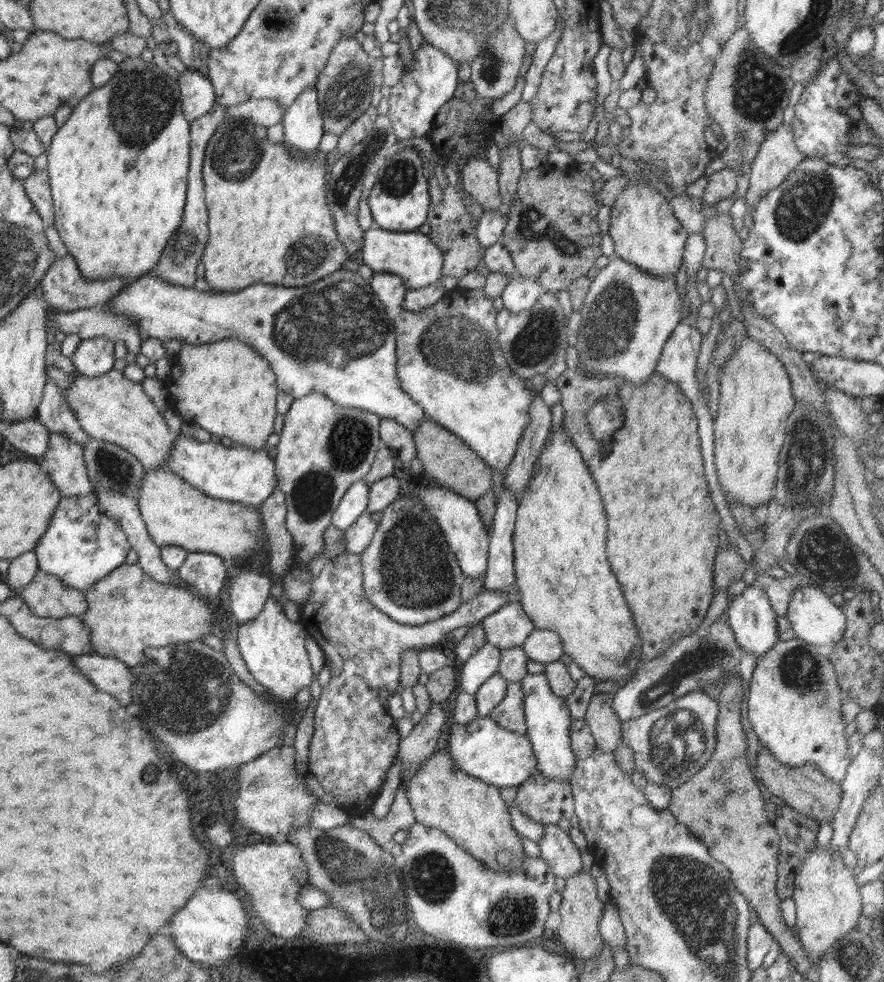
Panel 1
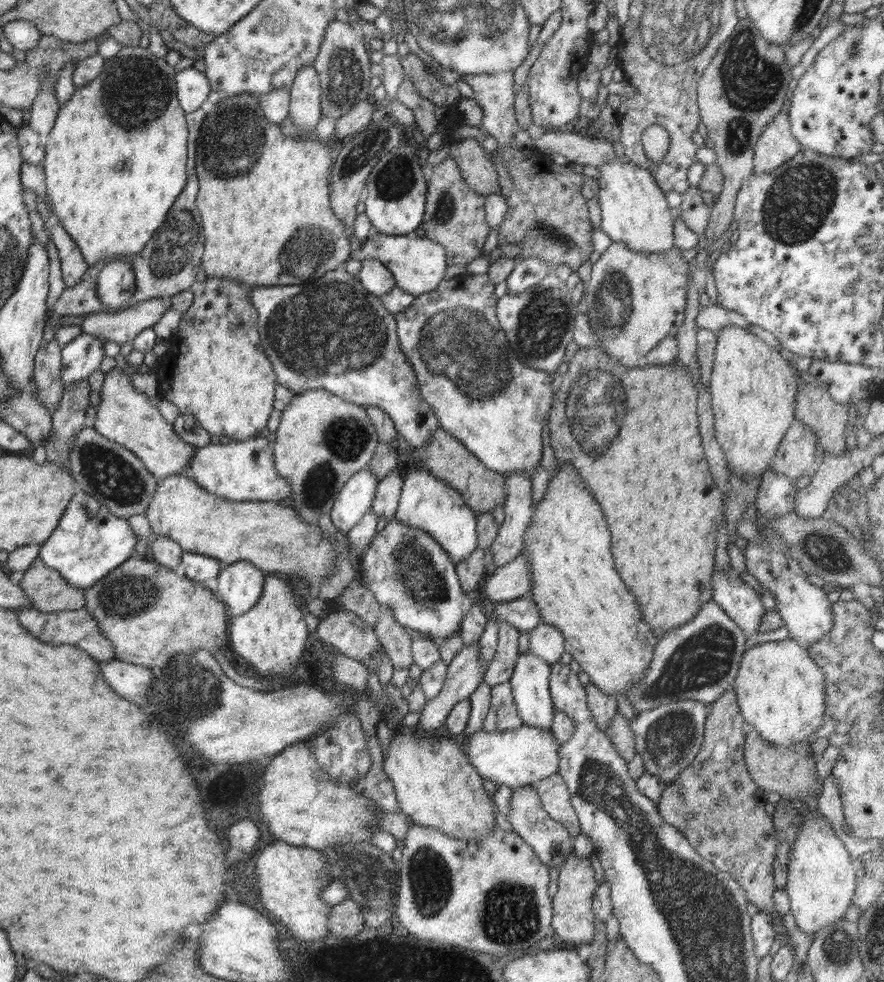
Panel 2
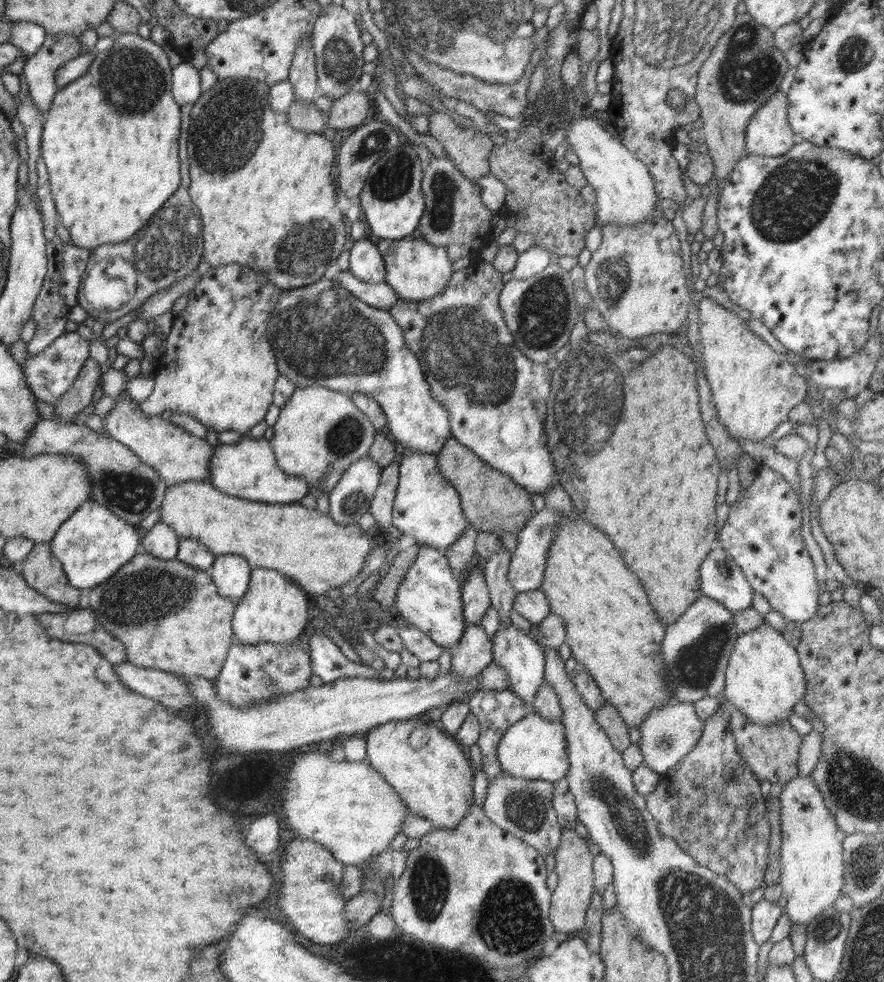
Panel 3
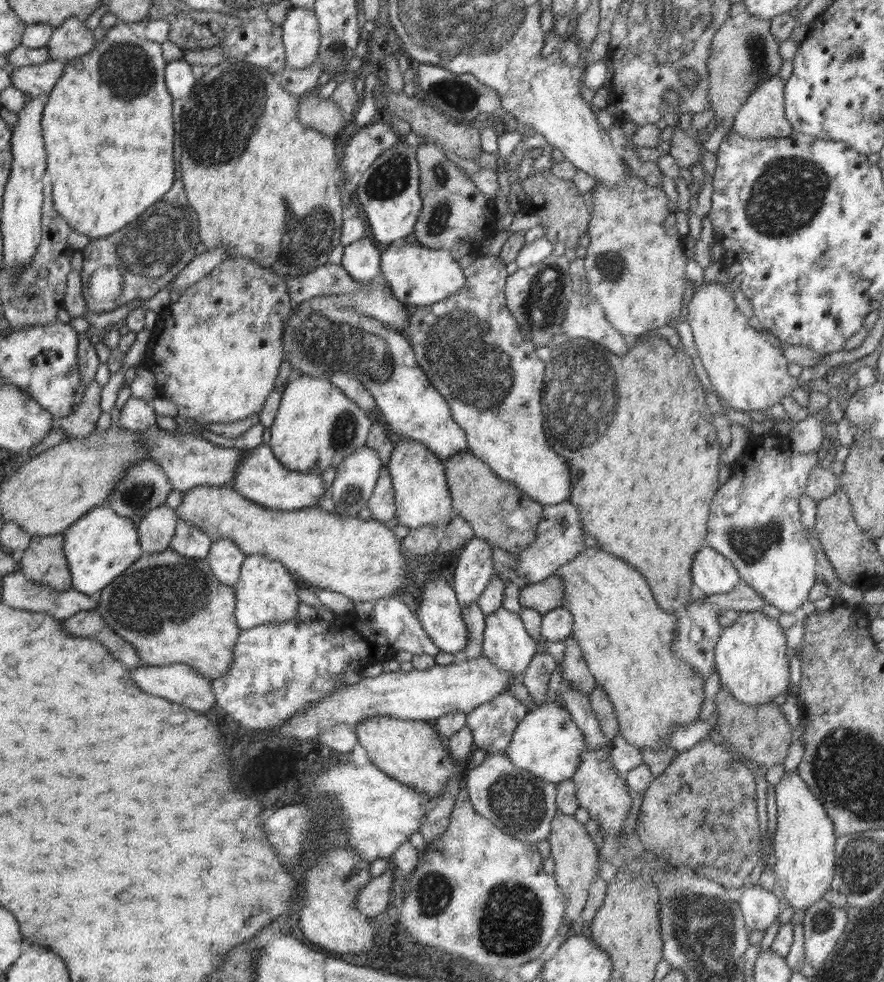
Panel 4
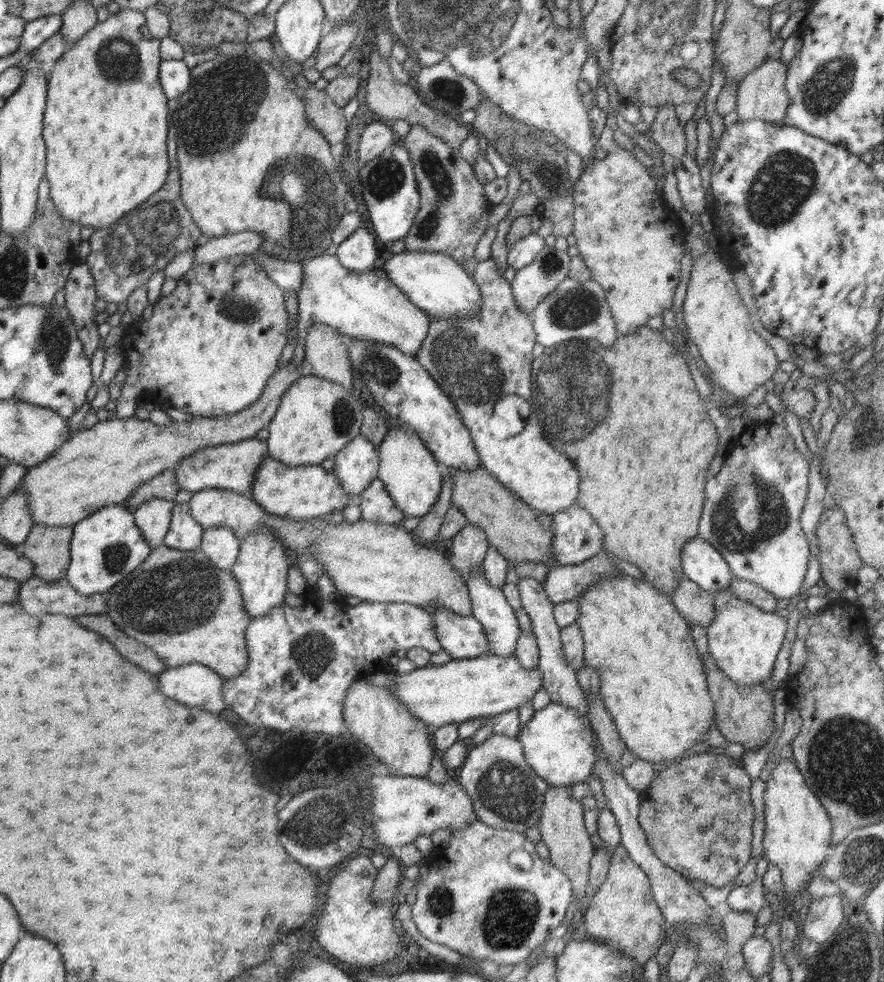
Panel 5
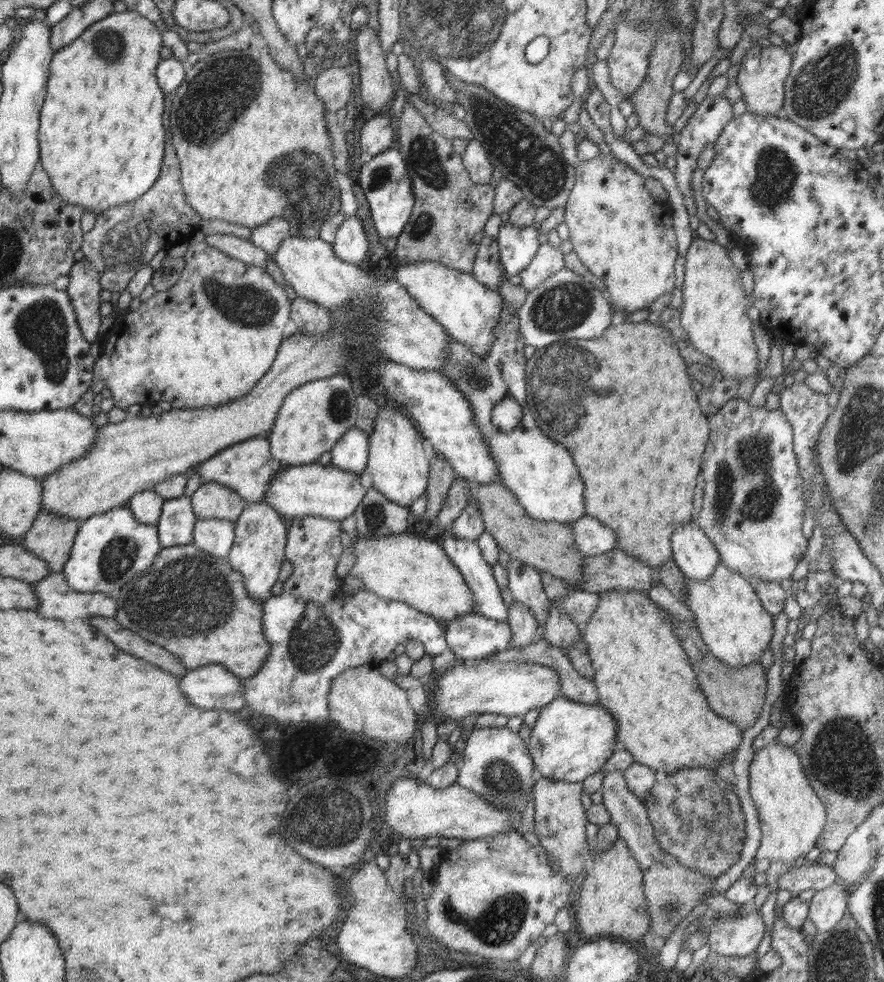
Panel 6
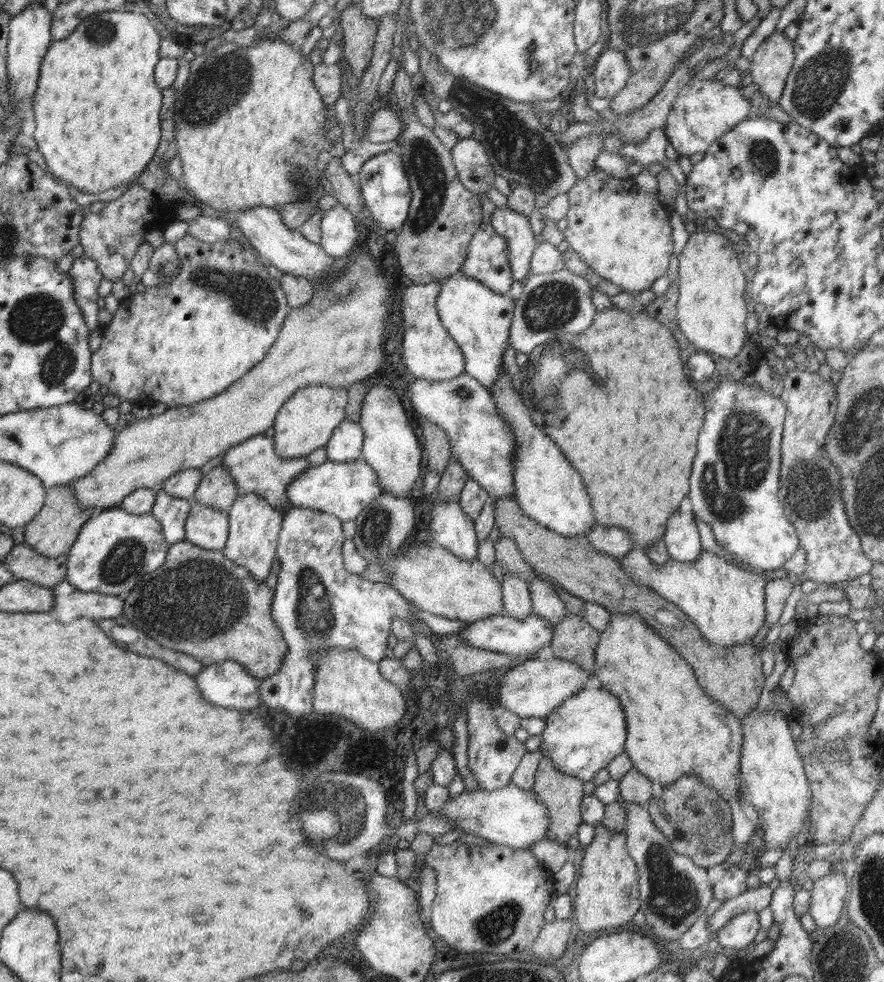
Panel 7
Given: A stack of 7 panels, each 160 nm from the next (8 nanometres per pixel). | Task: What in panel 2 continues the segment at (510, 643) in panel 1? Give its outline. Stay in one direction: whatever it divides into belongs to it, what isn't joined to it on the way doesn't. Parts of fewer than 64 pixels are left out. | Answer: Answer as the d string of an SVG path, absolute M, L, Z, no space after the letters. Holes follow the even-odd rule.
M530 596L498 603L489 608L488 614L496 626L499 627L500 621L509 622L520 634L530 632L541 622L539 610Z

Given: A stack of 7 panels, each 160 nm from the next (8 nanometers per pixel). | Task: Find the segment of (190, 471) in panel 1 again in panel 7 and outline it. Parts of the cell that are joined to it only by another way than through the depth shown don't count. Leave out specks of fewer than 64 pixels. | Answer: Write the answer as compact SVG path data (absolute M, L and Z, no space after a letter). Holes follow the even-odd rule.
M361 458L345 463L328 460L321 466L309 467L289 484L286 498L292 508L332 514L342 522L348 522L354 521L358 514L368 505L372 505L382 493L383 488L376 480L374 470Z

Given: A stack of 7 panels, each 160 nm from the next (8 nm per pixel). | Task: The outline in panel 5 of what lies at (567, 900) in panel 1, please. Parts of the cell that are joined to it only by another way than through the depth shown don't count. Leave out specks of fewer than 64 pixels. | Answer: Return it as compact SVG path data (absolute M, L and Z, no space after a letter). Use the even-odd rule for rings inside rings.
M550 785L545 792L542 814L539 820L541 840L548 847L551 863L559 868L573 886L575 901L580 901L585 895L589 883L590 861L595 846L591 836L584 826L584 809L581 801L577 801L571 795L571 788L554 787Z

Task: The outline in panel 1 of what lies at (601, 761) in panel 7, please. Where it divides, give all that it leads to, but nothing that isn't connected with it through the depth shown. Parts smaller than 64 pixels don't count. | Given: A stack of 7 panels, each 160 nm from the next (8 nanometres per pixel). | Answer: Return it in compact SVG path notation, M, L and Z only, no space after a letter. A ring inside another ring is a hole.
M476 717L468 724L452 722L448 743L450 749L447 752L457 769L498 788L502 788L502 786L518 787L532 774L540 772L528 737L498 726L498 723L489 717Z

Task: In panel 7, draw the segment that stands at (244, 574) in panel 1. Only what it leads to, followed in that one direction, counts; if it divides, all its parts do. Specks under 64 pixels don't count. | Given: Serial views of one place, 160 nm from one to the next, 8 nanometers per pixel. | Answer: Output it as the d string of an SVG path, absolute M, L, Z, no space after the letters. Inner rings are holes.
M191 502L185 522L185 540L206 550L222 551L229 535L227 512Z

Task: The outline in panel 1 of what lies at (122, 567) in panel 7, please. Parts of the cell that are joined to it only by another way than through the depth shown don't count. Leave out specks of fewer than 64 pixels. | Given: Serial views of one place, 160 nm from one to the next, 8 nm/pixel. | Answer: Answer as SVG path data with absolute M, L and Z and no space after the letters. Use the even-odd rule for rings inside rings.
M96 492L62 497L48 529L41 535L34 552L39 570L56 575L64 586L86 592L95 582L118 568L131 550L126 533L100 510Z

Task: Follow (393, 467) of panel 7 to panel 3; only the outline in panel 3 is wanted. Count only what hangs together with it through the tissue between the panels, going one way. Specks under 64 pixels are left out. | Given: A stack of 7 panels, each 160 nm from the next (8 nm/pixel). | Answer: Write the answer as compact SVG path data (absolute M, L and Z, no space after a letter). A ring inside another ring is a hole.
M410 450L403 455L393 504L393 526L397 532L413 536L419 544L444 551L470 527L458 491L438 472L436 456Z

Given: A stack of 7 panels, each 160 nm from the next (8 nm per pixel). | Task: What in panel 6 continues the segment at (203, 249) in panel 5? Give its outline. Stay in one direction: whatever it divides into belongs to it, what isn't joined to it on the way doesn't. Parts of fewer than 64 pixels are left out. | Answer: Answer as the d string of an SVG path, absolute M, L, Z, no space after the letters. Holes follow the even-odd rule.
M284 217L271 218L270 221L252 229L248 242L273 255L280 248L280 242L289 235L290 230L291 224Z

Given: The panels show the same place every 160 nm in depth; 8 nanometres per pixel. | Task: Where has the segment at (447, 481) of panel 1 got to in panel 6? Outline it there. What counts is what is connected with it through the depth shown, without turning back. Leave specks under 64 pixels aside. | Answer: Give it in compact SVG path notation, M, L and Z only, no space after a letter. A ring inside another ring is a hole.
M501 482L490 484L470 483L468 502L476 502L476 506L480 510L480 516L483 518L485 531L495 538L499 548L507 552L510 559L516 559L525 565L533 566L538 572L553 575L554 578L562 580L565 584L576 584L582 579L580 568L583 568L586 556L582 556L578 550L574 540L574 531L569 525L554 521L544 522L528 517L514 493L509 491Z

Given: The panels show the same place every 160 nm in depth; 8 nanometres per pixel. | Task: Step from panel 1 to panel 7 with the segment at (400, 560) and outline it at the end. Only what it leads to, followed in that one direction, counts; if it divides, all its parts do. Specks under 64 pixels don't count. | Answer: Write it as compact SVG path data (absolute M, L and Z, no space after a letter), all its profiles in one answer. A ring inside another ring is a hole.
M534 612L524 620L516 620L503 613L482 618L478 622L467 623L467 627L462 632L456 632L456 635L467 645L480 650L494 651L510 656L524 656L535 654L540 648L549 646L553 637L553 628L545 618L539 617Z

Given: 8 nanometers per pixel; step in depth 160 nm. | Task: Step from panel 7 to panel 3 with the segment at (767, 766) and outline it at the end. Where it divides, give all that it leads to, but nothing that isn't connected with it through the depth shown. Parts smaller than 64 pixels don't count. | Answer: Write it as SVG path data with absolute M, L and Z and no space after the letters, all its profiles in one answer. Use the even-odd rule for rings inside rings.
M811 776L794 777L785 782L779 795L781 802L780 880L783 892L783 911L790 916L792 923L810 925L818 915L829 906L833 906L837 898L842 896L844 886L844 861L840 828L835 818L825 805L822 793L818 790Z

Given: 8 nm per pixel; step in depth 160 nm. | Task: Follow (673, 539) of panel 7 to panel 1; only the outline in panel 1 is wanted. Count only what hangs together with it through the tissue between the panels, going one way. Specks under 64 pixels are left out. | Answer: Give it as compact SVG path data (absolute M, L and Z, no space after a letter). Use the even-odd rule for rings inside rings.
M748 586L742 594L732 596L727 604L729 620L727 625L732 629L736 642L747 653L763 657L764 653L772 649L778 642L777 638L777 614L774 612L768 595L759 586Z

